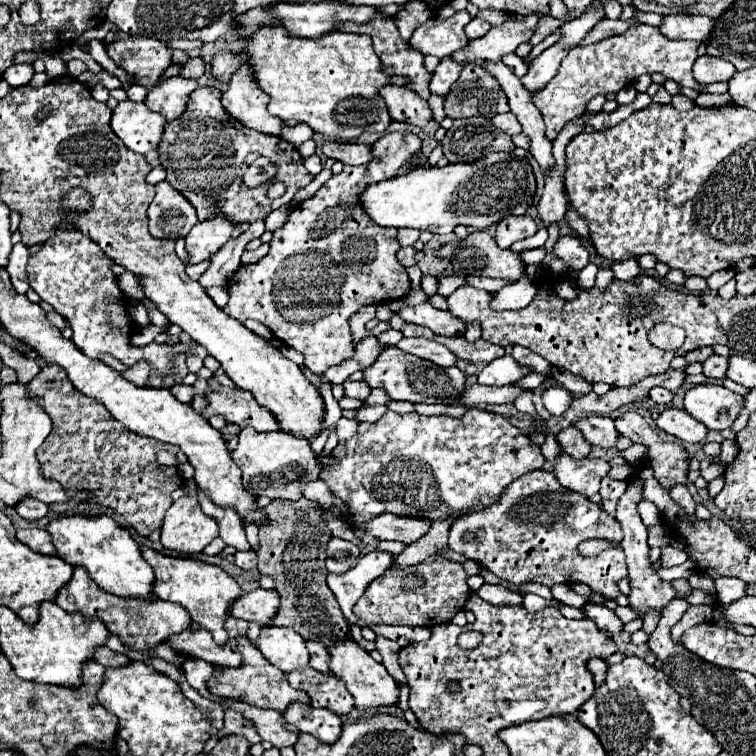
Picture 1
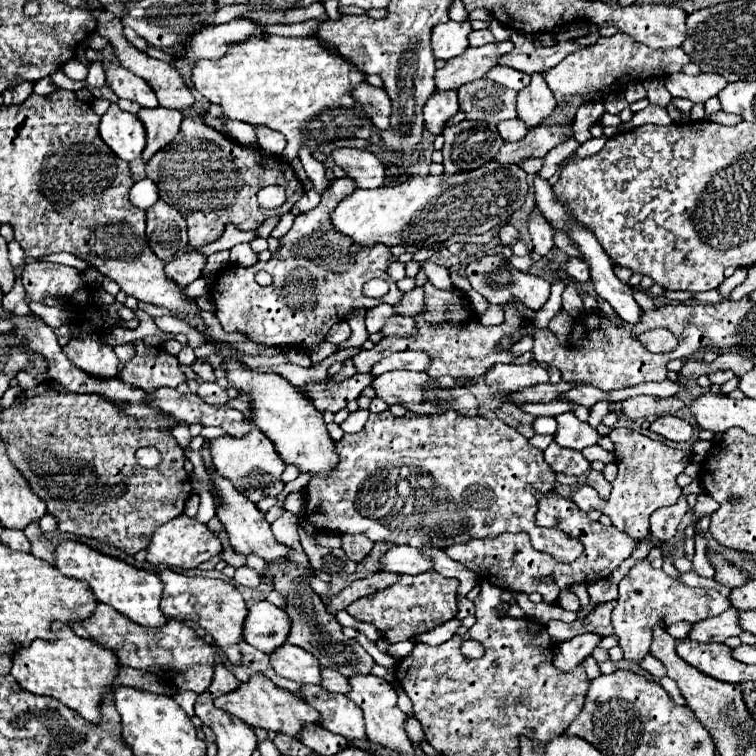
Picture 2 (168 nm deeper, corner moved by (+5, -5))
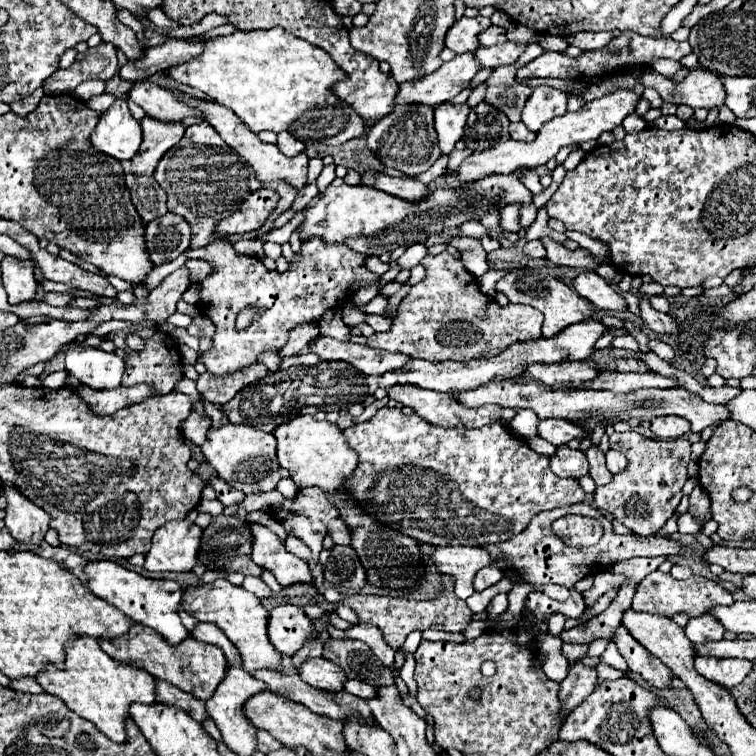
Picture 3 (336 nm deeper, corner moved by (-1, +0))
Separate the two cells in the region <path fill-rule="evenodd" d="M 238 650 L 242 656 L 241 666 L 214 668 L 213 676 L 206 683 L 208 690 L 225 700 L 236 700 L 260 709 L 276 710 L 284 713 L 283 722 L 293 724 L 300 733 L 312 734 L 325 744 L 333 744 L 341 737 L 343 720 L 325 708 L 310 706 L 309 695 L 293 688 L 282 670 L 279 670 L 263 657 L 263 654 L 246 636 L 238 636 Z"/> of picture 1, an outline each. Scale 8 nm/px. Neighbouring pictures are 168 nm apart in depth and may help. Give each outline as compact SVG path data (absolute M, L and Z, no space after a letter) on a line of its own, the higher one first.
M240 635L236 640L238 640L238 650L242 656L241 666L234 668L215 667L212 674L213 676L211 676L211 679L206 683L211 694L220 697L222 696L225 700L236 700L248 704L249 706L254 706L260 709L276 710L280 713L286 712L287 707L291 703L299 702L310 705L309 695L302 690L291 687L284 672L277 667L273 667L273 665L263 657L263 654L261 654L255 645L249 641L248 637Z
M299 702L287 707L283 722L293 724L300 733L312 734L325 744L337 742L343 726L343 720L334 712Z

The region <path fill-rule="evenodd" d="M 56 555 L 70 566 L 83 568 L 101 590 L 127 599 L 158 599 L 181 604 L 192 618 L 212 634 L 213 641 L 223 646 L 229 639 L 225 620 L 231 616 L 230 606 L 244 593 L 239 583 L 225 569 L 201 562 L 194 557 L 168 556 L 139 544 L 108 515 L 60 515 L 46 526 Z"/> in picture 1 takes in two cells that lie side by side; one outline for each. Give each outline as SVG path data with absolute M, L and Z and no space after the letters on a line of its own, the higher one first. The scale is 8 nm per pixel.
M60 515L52 518L46 526L55 546L56 555L70 566L83 568L93 583L101 590L127 599L154 599L153 568L143 559L139 544L108 515L86 517L85 515Z
M145 545L140 547L143 559L153 568L155 582L154 597L171 603L181 604L192 618L212 634L213 641L223 646L229 639L225 620L231 616L230 606L244 593L239 583L225 569L201 562L194 557L168 556L156 552Z

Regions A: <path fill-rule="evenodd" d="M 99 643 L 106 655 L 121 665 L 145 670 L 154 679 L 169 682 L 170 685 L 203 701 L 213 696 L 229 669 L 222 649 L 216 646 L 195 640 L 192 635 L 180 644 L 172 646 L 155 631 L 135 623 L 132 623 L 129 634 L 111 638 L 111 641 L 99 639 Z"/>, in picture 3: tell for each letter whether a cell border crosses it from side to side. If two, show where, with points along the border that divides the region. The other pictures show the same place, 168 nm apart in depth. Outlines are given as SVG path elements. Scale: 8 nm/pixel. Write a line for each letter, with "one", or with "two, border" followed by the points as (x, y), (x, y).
A: one

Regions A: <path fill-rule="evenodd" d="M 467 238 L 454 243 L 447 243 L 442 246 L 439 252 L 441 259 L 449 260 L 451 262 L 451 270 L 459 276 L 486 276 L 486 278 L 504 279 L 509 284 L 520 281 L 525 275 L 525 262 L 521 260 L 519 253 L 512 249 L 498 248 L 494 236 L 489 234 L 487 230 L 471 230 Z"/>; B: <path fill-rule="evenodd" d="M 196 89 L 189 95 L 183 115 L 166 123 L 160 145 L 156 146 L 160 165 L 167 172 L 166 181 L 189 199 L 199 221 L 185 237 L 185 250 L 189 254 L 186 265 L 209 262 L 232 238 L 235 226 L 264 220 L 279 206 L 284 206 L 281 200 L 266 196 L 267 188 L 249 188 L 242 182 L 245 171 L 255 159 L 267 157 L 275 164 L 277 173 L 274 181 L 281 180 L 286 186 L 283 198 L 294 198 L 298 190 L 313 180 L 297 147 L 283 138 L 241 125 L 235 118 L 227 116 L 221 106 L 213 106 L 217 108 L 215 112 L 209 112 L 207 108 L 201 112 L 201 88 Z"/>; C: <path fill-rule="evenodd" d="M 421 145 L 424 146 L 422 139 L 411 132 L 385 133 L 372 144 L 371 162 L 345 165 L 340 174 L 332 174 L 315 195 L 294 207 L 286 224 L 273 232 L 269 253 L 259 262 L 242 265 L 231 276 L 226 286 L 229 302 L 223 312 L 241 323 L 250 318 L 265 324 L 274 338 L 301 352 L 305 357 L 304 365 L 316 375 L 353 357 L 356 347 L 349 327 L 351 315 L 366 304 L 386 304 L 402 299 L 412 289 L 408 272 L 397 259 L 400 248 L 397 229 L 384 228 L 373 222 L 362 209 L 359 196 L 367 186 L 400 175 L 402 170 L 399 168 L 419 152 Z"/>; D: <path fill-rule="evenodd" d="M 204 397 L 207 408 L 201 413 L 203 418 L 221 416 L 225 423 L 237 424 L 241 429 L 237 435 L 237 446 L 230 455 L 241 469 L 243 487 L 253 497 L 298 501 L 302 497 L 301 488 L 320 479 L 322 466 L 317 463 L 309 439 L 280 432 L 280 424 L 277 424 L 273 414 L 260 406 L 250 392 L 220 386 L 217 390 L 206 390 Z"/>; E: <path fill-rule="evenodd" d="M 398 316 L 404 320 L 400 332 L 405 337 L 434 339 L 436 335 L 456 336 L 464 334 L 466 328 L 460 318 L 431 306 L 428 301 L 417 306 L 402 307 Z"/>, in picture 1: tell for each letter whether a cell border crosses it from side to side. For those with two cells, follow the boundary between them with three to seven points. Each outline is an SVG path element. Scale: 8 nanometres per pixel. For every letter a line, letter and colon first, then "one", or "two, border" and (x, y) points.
A: one
B: two, border (199, 222), (214, 214), (221, 213), (235, 225)
C: one
D: two, border (241, 429), (250, 426), (257, 431), (279, 430)
E: two, border (404, 322), (408, 321), (426, 326), (435, 335)

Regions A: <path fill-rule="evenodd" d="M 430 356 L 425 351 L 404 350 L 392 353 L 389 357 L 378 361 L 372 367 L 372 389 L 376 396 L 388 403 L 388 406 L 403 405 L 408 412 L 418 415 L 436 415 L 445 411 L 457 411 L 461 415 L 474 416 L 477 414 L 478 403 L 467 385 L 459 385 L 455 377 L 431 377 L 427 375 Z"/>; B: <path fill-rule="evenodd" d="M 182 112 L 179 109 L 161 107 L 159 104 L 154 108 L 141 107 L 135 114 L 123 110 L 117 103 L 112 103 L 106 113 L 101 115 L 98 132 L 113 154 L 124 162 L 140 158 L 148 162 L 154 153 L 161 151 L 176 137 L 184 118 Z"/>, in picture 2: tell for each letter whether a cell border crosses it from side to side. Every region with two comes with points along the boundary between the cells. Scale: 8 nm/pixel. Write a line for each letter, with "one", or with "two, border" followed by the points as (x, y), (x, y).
A: two, border (426, 372), (396, 369), (373, 376)
B: two, border (137, 114), (137, 118), (143, 125), (146, 135), (141, 158)

